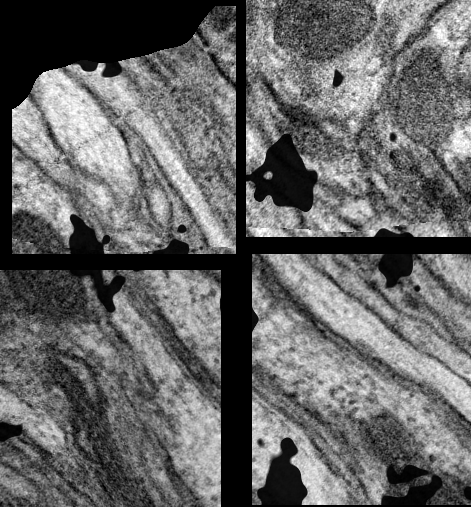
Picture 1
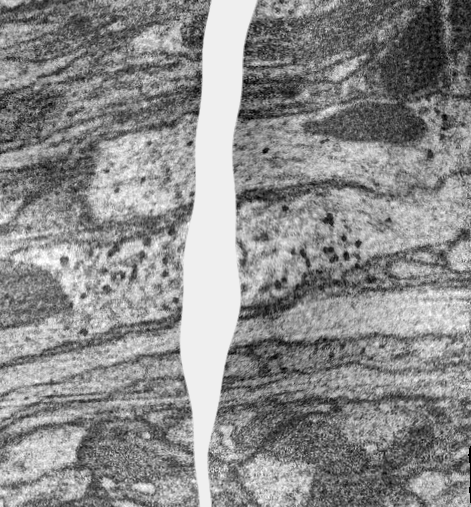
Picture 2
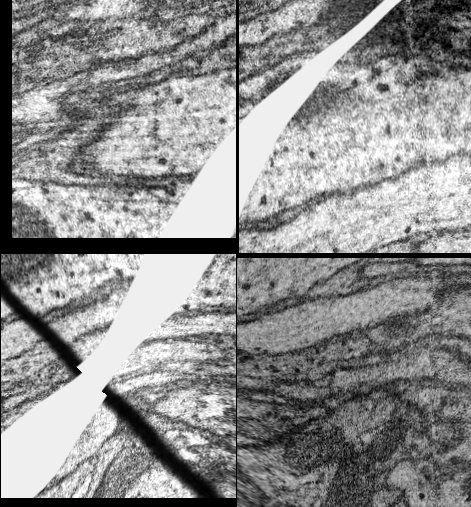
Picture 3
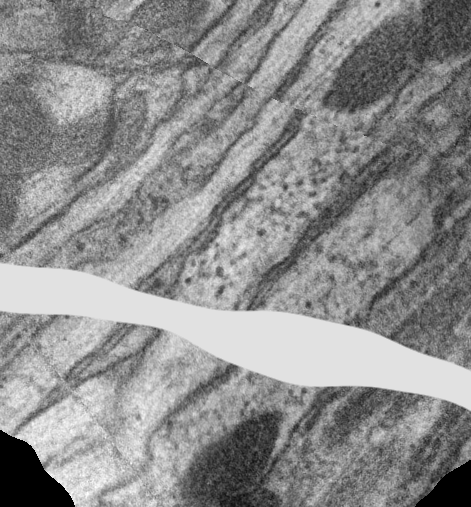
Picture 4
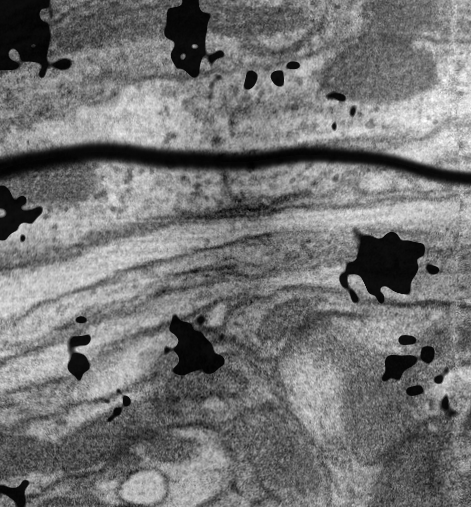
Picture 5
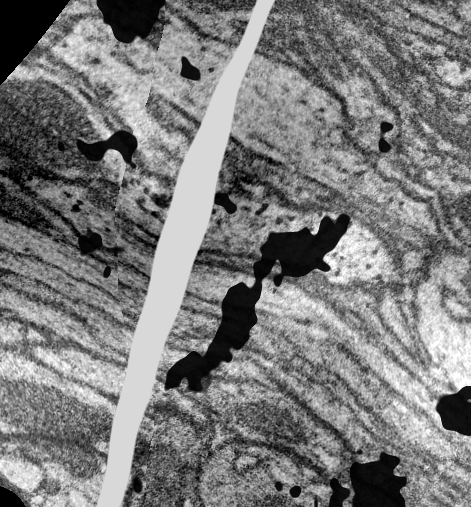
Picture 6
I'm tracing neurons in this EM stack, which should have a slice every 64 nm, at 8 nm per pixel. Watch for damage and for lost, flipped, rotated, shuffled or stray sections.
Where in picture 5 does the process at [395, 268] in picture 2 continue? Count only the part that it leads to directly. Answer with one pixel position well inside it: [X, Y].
[371, 182]

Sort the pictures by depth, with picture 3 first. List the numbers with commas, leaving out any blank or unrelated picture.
3, 2, 4, 5, 1, 6

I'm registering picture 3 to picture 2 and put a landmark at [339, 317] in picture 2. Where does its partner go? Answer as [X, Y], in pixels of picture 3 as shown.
[307, 328]

